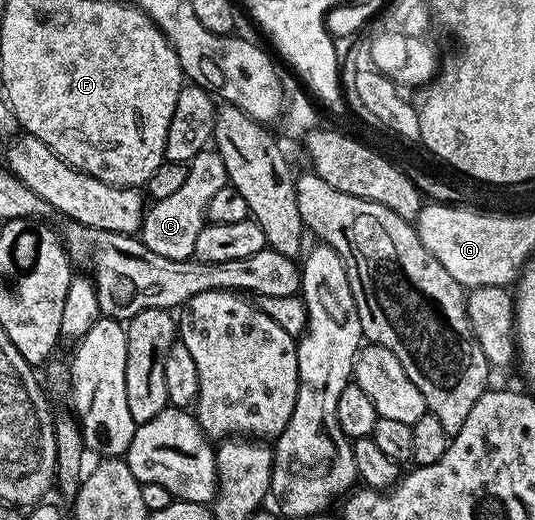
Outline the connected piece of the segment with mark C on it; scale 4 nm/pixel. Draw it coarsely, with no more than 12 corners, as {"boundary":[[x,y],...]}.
{"boundary":[[206,148],[187,180],[143,214],[141,241],[162,257],[189,260],[206,209],[229,184]]}

